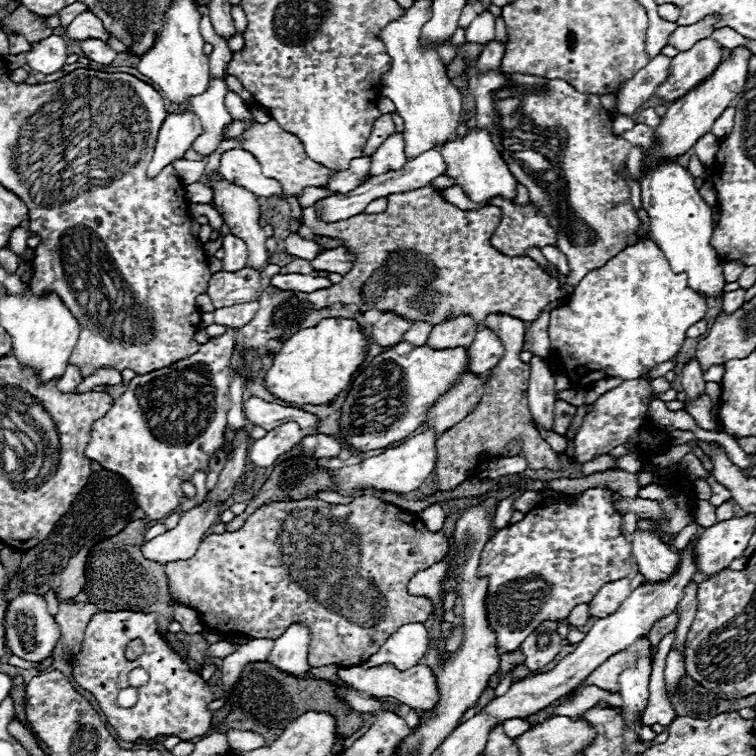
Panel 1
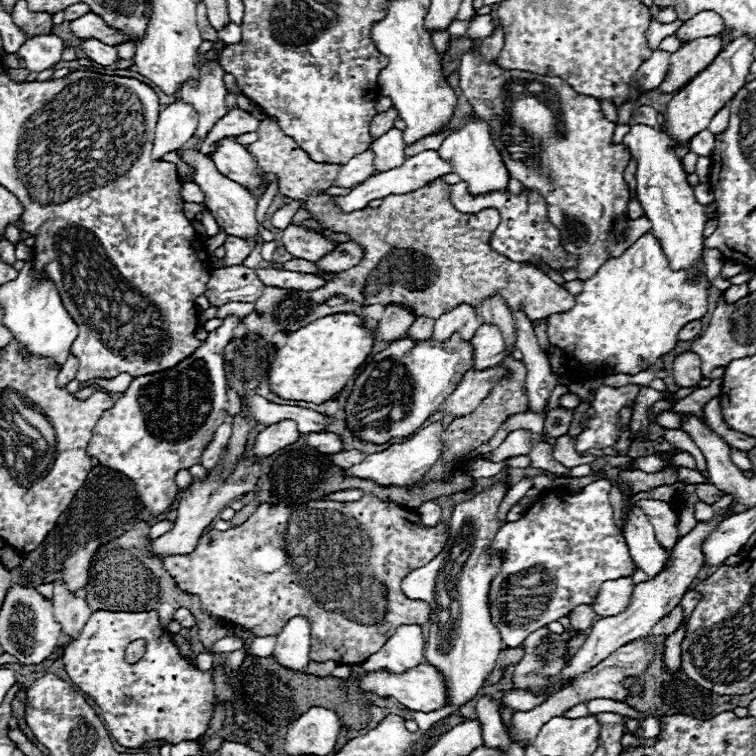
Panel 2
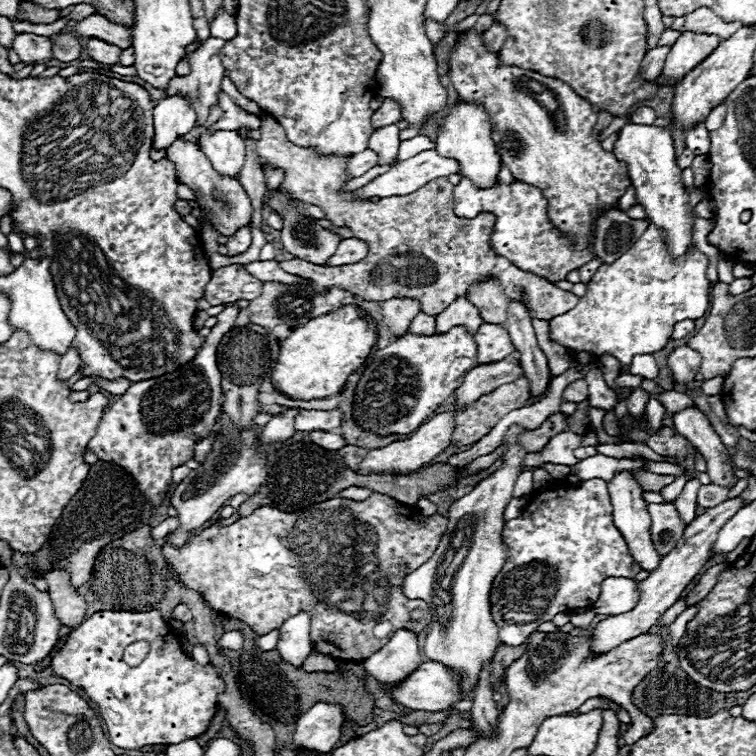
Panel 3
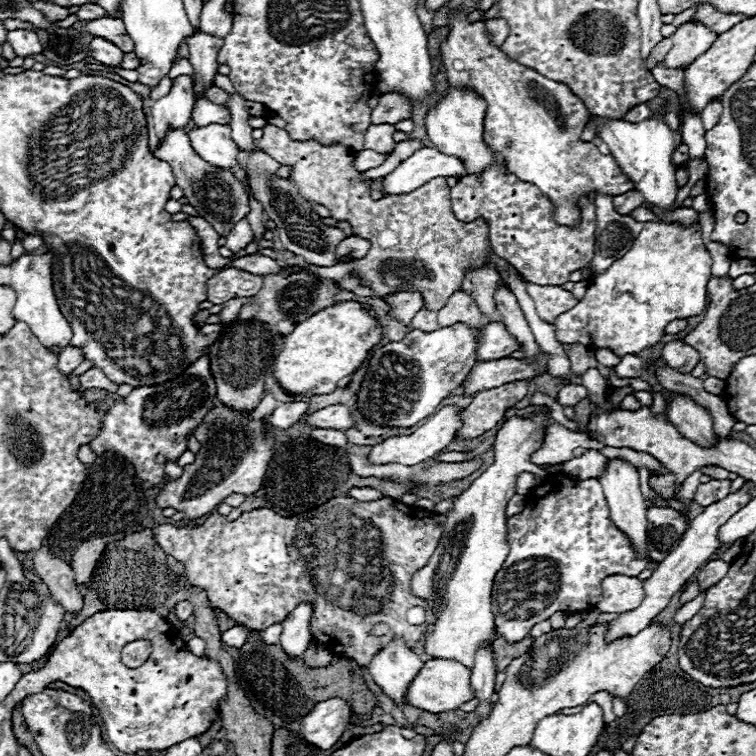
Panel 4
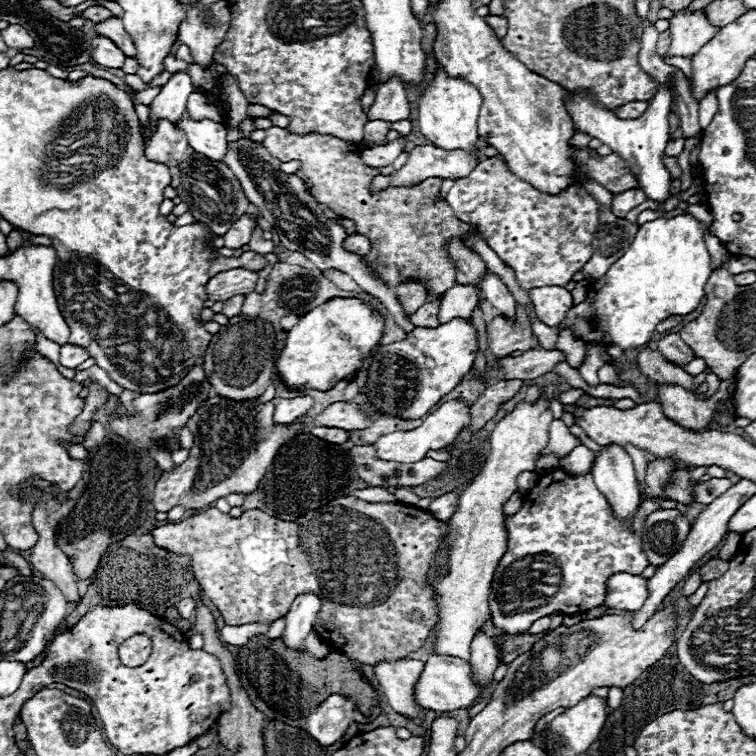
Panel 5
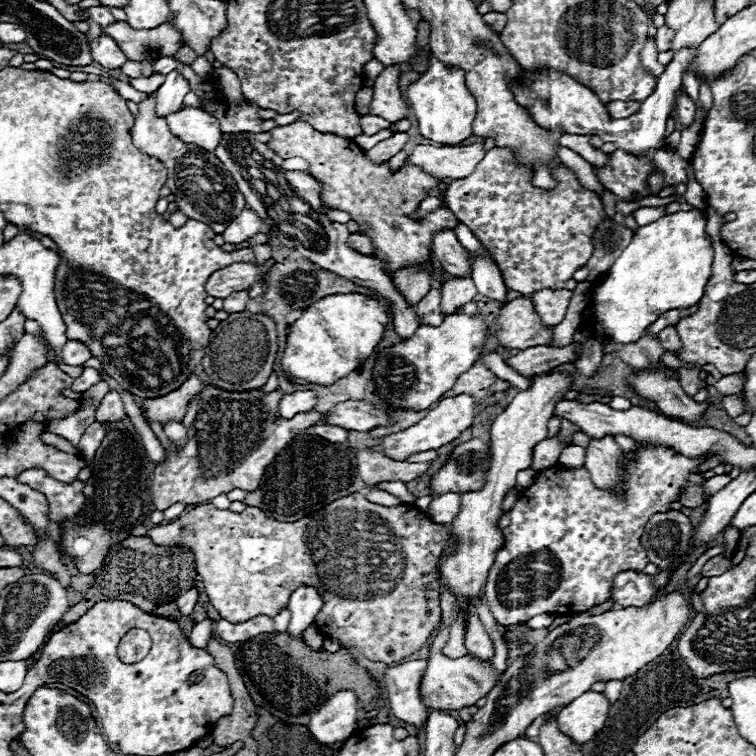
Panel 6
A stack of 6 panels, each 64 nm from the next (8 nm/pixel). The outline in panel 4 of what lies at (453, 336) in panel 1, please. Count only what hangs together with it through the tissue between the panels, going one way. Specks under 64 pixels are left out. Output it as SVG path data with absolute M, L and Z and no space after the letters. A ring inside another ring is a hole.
M460 290L460 292L452 294L448 304L438 312L438 326L446 328L452 324L464 322L470 328L478 328L480 318L482 318L480 308L474 304L474 300L468 296L468 292Z

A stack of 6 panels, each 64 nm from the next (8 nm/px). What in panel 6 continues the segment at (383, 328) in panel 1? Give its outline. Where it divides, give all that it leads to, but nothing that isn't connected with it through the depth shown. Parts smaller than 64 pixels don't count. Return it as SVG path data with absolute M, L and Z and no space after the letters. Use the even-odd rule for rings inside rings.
M404 268L394 274L394 286L410 306L416 306L434 288L434 278L422 268Z

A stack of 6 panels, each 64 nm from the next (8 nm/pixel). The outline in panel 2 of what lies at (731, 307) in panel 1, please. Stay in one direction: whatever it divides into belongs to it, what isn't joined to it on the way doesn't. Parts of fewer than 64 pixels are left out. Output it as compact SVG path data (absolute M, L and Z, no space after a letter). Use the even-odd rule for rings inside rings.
M742 284L742 286L732 286L732 288L728 288L728 290L724 292L724 300L726 300L728 304L734 304L736 300L744 298L746 294L748 294L748 286L746 286L746 284Z

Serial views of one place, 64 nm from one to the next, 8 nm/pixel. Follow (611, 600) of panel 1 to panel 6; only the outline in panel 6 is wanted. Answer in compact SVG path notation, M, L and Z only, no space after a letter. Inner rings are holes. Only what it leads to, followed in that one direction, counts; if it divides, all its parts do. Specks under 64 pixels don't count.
M618 572L612 586L612 600L620 608L640 608L652 598L652 578L642 572Z

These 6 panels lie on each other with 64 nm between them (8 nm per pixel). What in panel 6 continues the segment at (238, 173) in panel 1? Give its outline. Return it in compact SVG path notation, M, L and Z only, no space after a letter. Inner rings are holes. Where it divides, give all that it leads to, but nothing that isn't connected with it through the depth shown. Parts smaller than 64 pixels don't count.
M186 106L180 112L166 116L166 120L172 132L176 132L176 136L206 152L216 152L222 140L222 130L218 120L202 110Z

